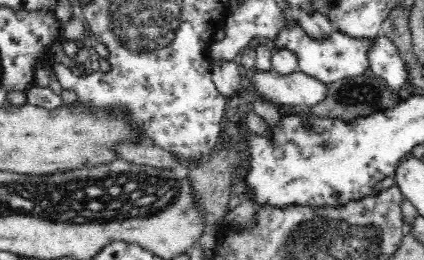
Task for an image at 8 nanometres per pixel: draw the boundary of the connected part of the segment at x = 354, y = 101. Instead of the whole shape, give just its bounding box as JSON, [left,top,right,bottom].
[311,73,399,121]

